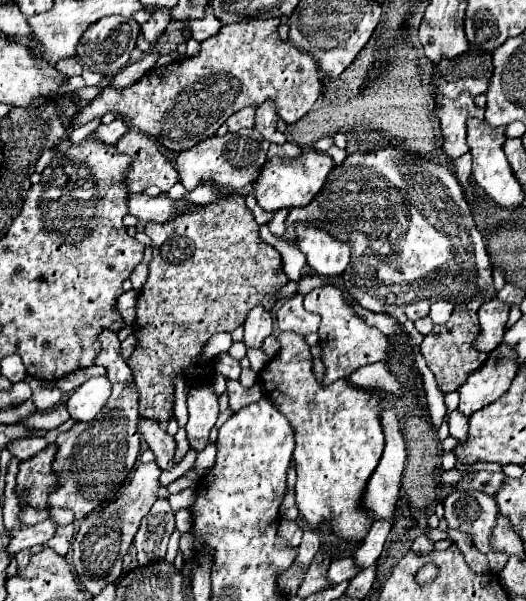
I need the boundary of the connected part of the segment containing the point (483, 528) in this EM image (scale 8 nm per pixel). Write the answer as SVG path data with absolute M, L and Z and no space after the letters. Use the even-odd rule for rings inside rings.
M478 490L452 492L444 500L444 518L448 528L468 534L474 546L488 556L488 566L492 572L502 570L502 566L508 562L506 554L496 552L490 546L490 530L496 524L496 514L496 500Z

